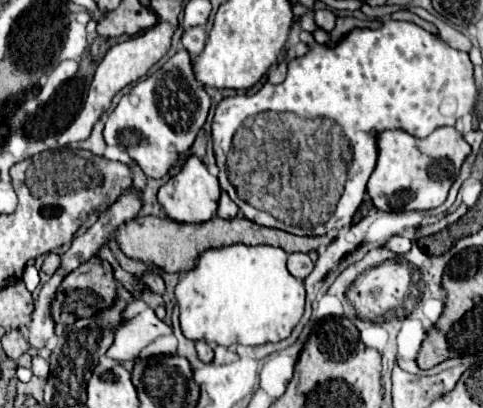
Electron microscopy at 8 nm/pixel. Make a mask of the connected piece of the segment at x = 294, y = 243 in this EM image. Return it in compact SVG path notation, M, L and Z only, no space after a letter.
M145 216L145 218L133 218L127 220L117 232L115 232L121 250L135 260L141 260L145 264L153 264L161 268L163 272L169 274L181 274L189 272L197 266L197 258L209 250L209 248L225 248L233 244L247 244L247 246L259 246L259 244L269 244L283 248L287 254L291 252L311 252L321 246L329 246L331 240L327 236L295 236L283 230L275 228L265 228L259 224L253 224L251 220L245 218L233 218L233 220L221 220L215 216L213 220L205 224L177 224L171 222L169 218L155 218L155 216Z

